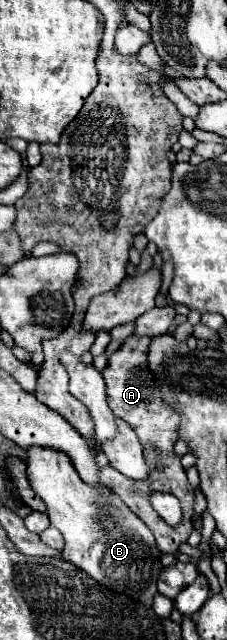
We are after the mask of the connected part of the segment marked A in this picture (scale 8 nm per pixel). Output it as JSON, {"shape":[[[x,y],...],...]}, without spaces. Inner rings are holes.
{"shape":[[[130,337],[122,343],[122,347],[108,359],[108,367],[104,369],[104,381],[106,381],[106,389],[108,389],[108,405],[114,411],[116,417],[124,419],[138,435],[142,447],[144,447],[144,457],[146,463],[150,465],[150,475],[146,481],[132,481],[126,479],[124,475],[116,473],[112,475],[114,483],[106,483],[110,485],[118,497],[150,527],[150,531],[154,533],[158,545],[168,551],[168,553],[176,553],[178,545],[188,541],[188,535],[192,531],[192,515],[194,515],[194,487],[188,483],[184,467],[180,465],[180,457],[174,455],[174,443],[176,443],[176,429],[180,425],[180,415],[162,403],[162,395],[156,389],[148,365],[146,365],[146,353],[148,353],[148,337]],[[154,491],[162,491],[162,493],[172,493],[174,497],[178,497],[180,505],[182,505],[182,523],[172,529],[168,527],[162,517],[154,511],[154,507],[150,505],[150,495]]]}

